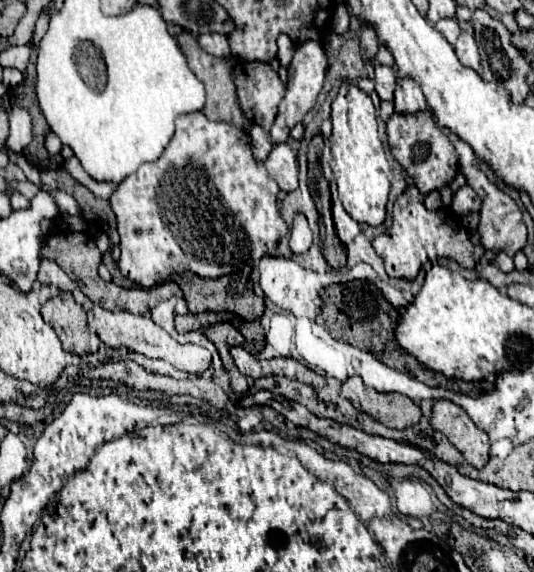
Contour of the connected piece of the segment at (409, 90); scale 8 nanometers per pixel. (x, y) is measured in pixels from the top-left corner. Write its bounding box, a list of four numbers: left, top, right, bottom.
[394,76,428,114]

